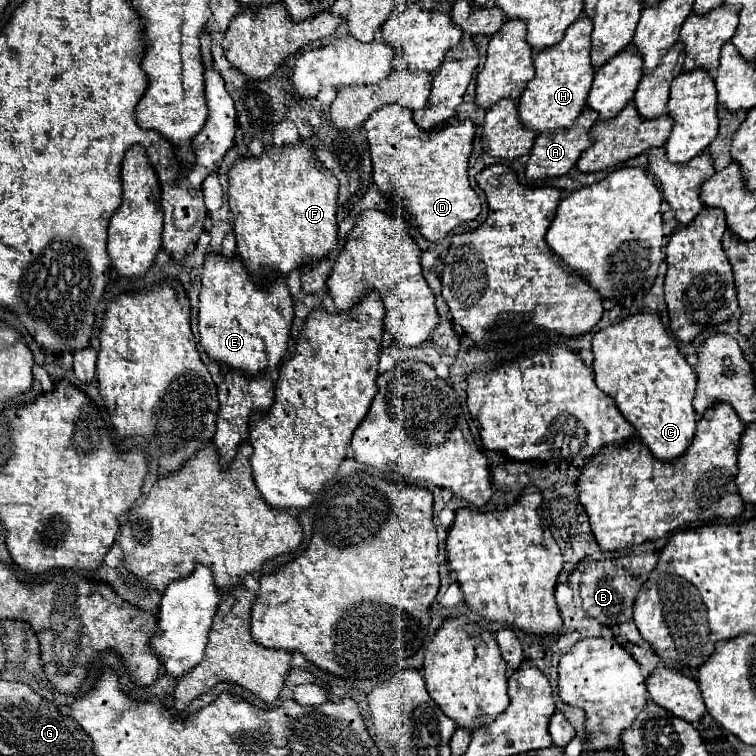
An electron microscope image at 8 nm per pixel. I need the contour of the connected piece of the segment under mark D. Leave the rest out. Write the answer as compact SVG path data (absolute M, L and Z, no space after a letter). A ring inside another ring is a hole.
M387 105L371 113L363 129L367 131L377 187L381 193L393 187L393 193L403 201L427 241L443 241L455 227L477 219L481 201L471 189L467 173L475 135L475 125L469 119L453 121L435 131L423 131L413 123L413 113L407 107Z

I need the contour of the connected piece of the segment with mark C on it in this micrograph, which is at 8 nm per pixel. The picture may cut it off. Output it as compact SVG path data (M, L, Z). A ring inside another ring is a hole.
M637 313L593 337L593 373L601 391L615 399L621 415L635 427L659 461L675 463L693 443L697 415L691 405L697 375L653 313Z

